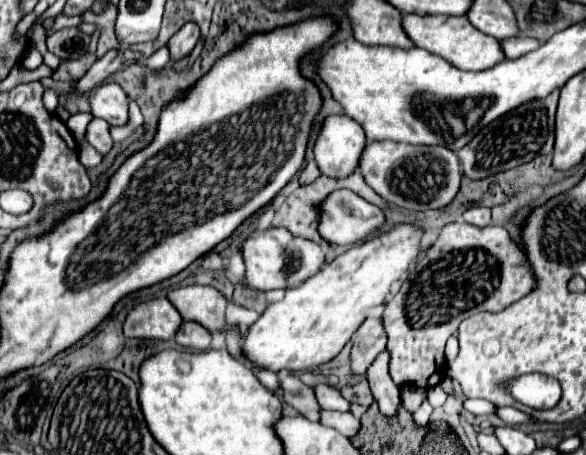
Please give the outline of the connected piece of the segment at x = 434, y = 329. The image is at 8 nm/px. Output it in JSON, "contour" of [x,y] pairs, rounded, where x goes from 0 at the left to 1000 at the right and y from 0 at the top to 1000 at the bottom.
{"contour":[[[790,486],[766,490],[753,503],[746,530],[729,547],[729,556],[715,569],[712,596],[688,622],[681,644],[657,670],[654,684],[654,719],[664,741],[660,771],[667,780],[664,820],[674,846],[712,846],[732,855],[746,846],[759,824],[759,749],[780,727],[783,710],[800,692],[817,684],[855,684],[892,648],[906,644],[916,631],[913,600],[906,596],[899,560],[886,547],[862,499],[831,495],[811,499]]]}

